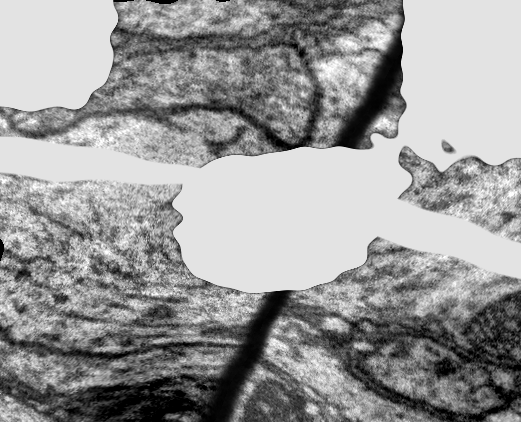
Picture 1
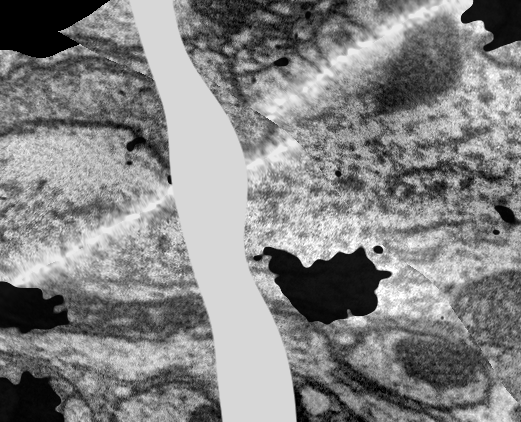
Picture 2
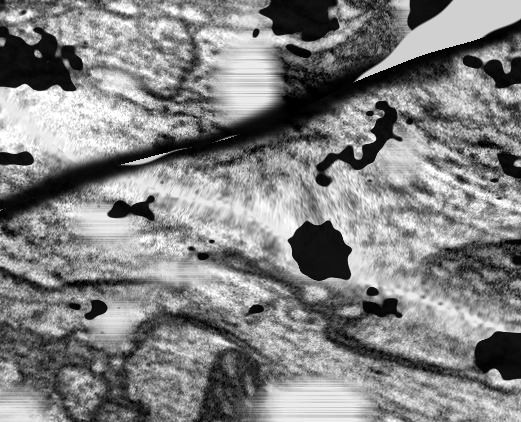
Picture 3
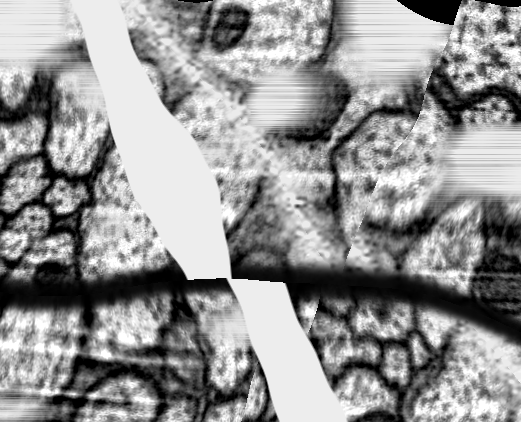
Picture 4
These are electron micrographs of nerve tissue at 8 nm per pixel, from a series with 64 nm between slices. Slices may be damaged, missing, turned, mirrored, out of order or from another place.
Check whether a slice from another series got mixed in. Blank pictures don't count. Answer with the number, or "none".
4

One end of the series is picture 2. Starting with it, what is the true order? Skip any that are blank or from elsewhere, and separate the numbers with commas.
2, 1, 3

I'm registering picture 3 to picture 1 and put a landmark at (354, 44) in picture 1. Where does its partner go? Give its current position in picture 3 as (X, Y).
(249, 21)

